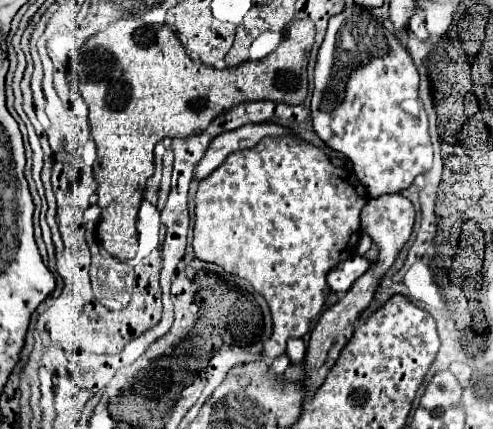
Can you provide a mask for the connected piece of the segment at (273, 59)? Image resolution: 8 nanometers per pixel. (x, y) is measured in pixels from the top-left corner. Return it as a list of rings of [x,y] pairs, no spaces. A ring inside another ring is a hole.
[[[121,19],[111,23],[105,31],[97,33],[71,57],[79,57],[79,91],[89,107],[91,135],[97,145],[97,161],[93,175],[97,181],[97,205],[101,207],[101,223],[97,237],[101,247],[113,257],[127,261],[137,253],[137,211],[143,199],[145,181],[155,171],[153,149],[163,137],[189,137],[207,129],[207,125],[223,111],[245,101],[283,101],[303,103],[307,97],[307,63],[315,43],[315,25],[307,19],[295,19],[283,31],[279,47],[261,61],[245,61],[231,69],[213,69],[209,65],[197,65],[187,55],[179,37],[167,29],[167,25],[143,25],[139,19]]]

